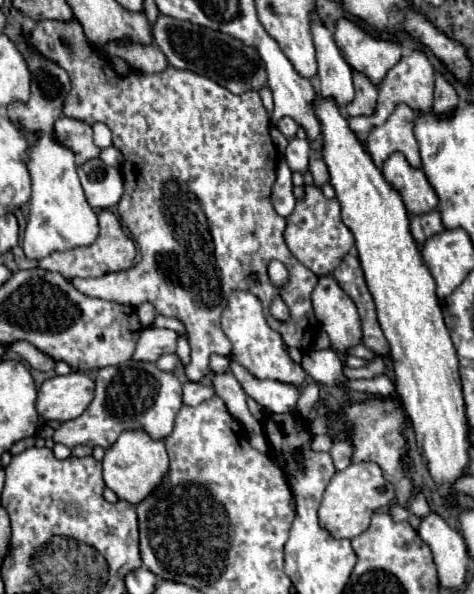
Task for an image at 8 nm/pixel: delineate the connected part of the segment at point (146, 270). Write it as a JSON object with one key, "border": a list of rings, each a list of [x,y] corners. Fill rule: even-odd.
{"border":[[[76,20],[38,22],[28,36],[28,46],[40,56],[46,56],[46,60],[54,60],[68,72],[72,88],[66,94],[64,114],[88,124],[104,122],[112,132],[114,146],[124,154],[124,194],[118,202],[118,216],[138,242],[142,260],[128,270],[110,272],[100,278],[74,278],[72,284],[86,296],[112,300],[118,304],[140,306],[148,300],[156,306],[158,314],[178,318],[188,332],[192,348],[190,362],[184,366],[184,374],[192,382],[200,382],[206,374],[210,374],[212,354],[228,356],[232,352],[232,344],[222,332],[220,316],[222,308],[226,308],[230,292],[234,290],[254,292],[254,296],[258,296],[262,302],[262,310],[270,328],[280,332],[288,346],[296,346],[300,352],[310,350],[320,332],[320,324],[310,304],[310,294],[318,282],[318,276],[298,262],[288,250],[282,236],[286,220],[278,216],[270,204],[270,190],[276,180],[274,170],[278,162],[278,150],[268,134],[270,116],[262,106],[260,94],[246,92],[236,96],[206,76],[172,66],[158,74],[134,72],[130,76],[118,76],[112,70],[112,62],[98,54],[96,48],[86,40],[86,34]],[[62,40],[70,42],[72,50],[66,50]],[[272,260],[280,260],[290,272],[288,282],[282,288],[276,288],[268,278],[268,264]],[[252,272],[258,274],[256,282],[248,280],[248,274]],[[278,294],[290,308],[290,322],[286,324],[274,320],[268,312],[270,300]]]}

